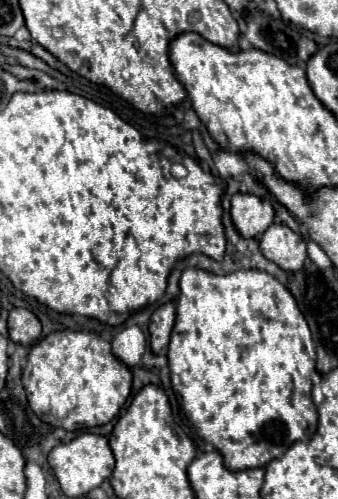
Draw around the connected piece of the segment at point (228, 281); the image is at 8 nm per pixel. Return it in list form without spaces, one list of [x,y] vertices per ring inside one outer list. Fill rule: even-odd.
[[[186,268],[180,276],[180,296],[176,300],[176,319],[172,336],[170,336],[170,346],[168,346],[168,364],[170,364],[170,378],[172,378],[172,388],[180,394],[182,398],[182,408],[188,416],[188,426],[202,436],[206,442],[214,444],[214,448],[224,456],[224,464],[228,470],[246,470],[246,468],[256,468],[256,466],[266,466],[272,462],[276,456],[282,456],[290,444],[302,438],[310,438],[316,432],[318,426],[318,412],[312,402],[312,372],[316,370],[316,344],[312,340],[310,328],[306,318],[302,316],[294,296],[288,292],[284,284],[280,284],[274,276],[262,270],[238,270],[230,274],[212,274],[202,268]]]

